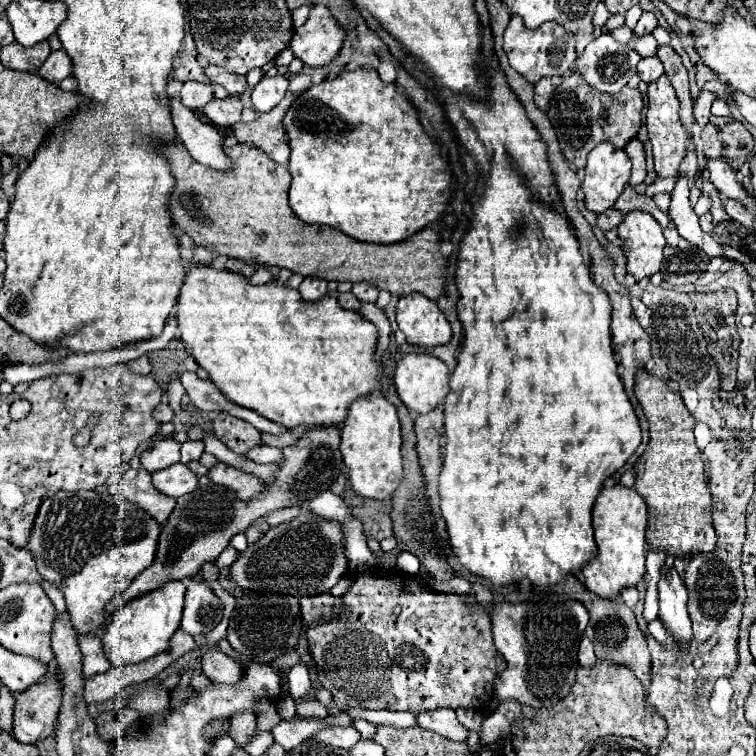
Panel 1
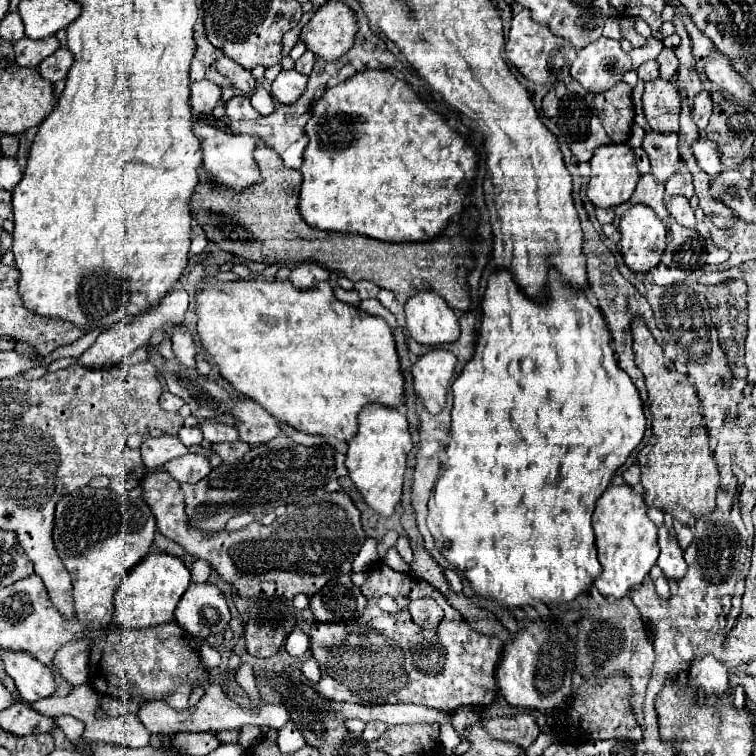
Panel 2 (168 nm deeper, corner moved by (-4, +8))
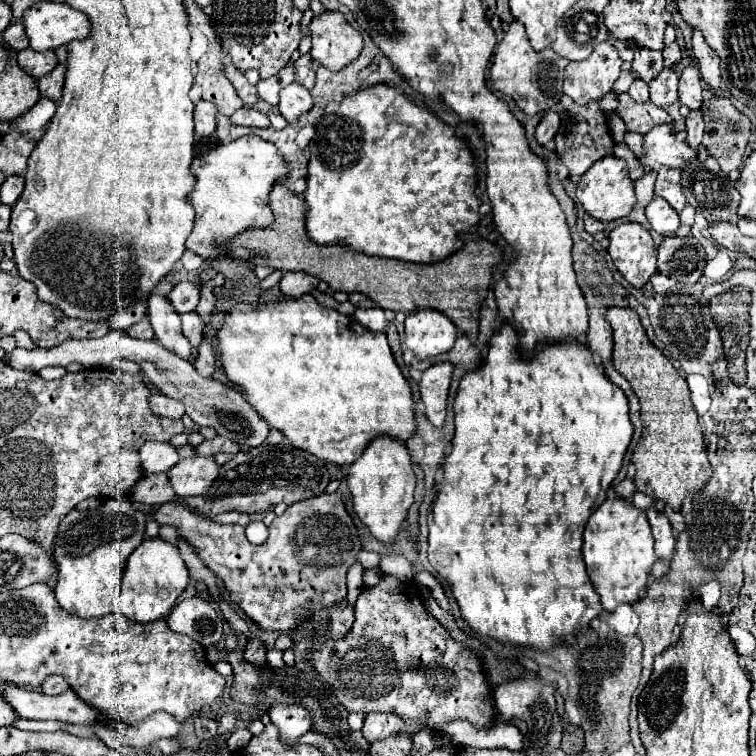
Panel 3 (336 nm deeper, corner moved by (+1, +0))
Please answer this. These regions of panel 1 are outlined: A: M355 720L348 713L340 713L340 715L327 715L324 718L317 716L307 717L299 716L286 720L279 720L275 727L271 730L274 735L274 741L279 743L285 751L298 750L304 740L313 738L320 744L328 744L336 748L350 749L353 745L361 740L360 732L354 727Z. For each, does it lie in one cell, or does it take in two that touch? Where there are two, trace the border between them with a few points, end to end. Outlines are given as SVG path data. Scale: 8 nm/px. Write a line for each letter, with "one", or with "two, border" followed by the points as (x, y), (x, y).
A: two, border (352, 726), (331, 726), (318, 730), (311, 736)

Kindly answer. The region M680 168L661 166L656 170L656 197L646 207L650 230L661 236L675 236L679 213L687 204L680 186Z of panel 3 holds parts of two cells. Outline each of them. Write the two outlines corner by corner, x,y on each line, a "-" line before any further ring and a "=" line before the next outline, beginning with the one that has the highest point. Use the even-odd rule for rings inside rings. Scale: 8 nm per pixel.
666,166
656,170
656,195
663,197
678,214
687,204
680,186
680,170
=
656,195
646,207
645,215
650,223
650,230
661,236
675,236
679,228
679,214
663,197

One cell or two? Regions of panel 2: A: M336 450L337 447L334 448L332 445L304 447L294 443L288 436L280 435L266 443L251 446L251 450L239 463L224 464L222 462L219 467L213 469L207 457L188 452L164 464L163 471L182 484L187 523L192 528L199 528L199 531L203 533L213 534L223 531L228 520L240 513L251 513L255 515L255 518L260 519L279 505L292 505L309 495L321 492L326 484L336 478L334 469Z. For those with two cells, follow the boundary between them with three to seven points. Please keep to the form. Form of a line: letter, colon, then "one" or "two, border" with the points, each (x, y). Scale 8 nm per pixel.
A: two, border (212, 468), (196, 482), (185, 482), (182, 485)

